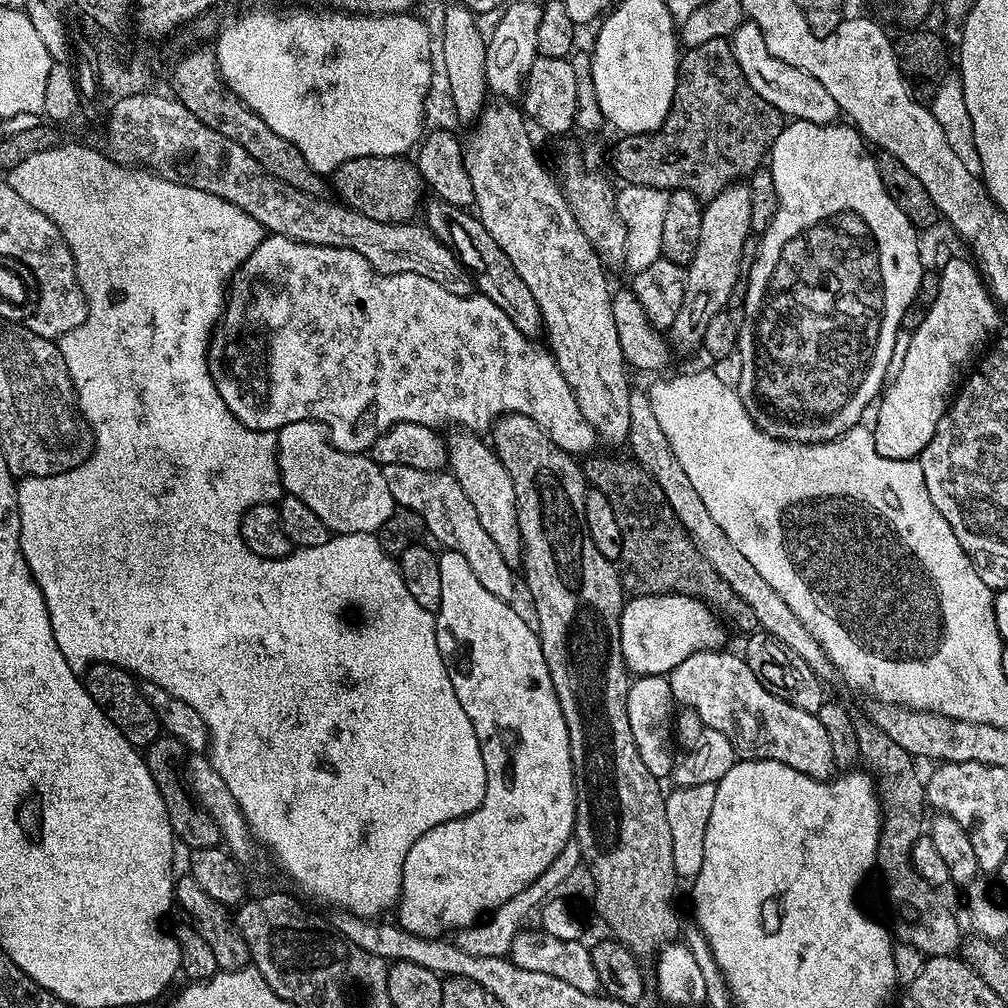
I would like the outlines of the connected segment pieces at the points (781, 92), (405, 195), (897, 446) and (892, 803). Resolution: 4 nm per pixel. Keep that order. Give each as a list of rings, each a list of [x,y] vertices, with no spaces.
[[[745,19],[741,24],[732,31],[730,37],[732,53],[750,86],[759,96],[766,98],[770,106],[774,106],[785,118],[792,120],[805,120],[815,124],[834,124],[837,123],[841,115],[838,102],[830,96],[826,86],[818,82],[810,74],[774,58],[770,50],[766,48],[766,38],[762,38],[762,30],[754,21]]]
[[[367,156],[347,160],[331,173],[330,184],[336,187],[339,203],[347,204],[366,218],[374,218],[374,222],[387,224],[409,223],[415,217],[412,215],[421,211],[426,196],[424,179],[415,163],[404,156]]]
[[[956,254],[940,269],[938,298],[934,298],[934,306],[930,306],[926,322],[919,324],[907,337],[908,345],[905,348],[903,345],[898,367],[886,391],[879,397],[880,413],[872,428],[872,437],[882,458],[915,460],[919,457],[930,438],[934,438],[934,430],[938,430],[938,422],[947,412],[961,383],[960,371],[976,351],[979,353],[997,335],[1001,309],[981,269],[969,260],[963,260],[960,254]]]
[[[853,711],[852,721],[854,722],[854,734],[858,734],[860,759],[863,767],[874,777],[880,798],[880,837],[876,851],[876,868],[881,878],[884,879],[884,888],[888,891],[888,904],[892,907],[893,918],[896,919],[895,935],[899,943],[914,946],[924,953],[925,957],[951,956],[960,944],[960,924],[956,921],[955,914],[940,901],[940,896],[936,893],[939,891],[933,885],[928,884],[926,878],[918,874],[918,870],[914,870],[912,861],[914,842],[918,842],[918,838],[926,832],[925,781],[922,776],[920,780],[919,774],[916,773],[917,761],[909,752],[902,750],[902,746],[898,746],[898,742],[894,742],[894,738],[890,738],[890,734],[880,729],[863,711]]]

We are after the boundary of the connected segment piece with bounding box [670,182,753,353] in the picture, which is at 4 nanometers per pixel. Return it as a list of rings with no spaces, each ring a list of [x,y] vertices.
[[[737,182],[729,188],[724,188],[714,199],[703,205],[702,234],[700,245],[692,261],[686,265],[684,281],[684,298],[682,310],[678,310],[678,318],[674,318],[670,329],[670,343],[677,353],[692,352],[699,349],[704,342],[706,325],[714,314],[725,311],[729,307],[728,299],[736,288],[736,283],[742,280],[742,248],[746,246],[746,238],[753,235],[752,230],[752,190],[747,183]]]

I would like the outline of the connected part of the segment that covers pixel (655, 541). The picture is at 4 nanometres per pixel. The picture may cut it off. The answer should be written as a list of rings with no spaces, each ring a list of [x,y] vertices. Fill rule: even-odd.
[[[595,456],[588,458],[593,458],[593,460],[583,461],[584,479],[591,487],[602,490],[602,494],[606,494],[606,498],[610,498],[610,506],[614,506],[614,518],[618,518],[618,527],[622,529],[620,560],[622,561],[625,593],[632,596],[694,596],[699,601],[711,605],[717,613],[723,614],[726,618],[728,615],[729,620],[738,631],[744,632],[743,634],[751,633],[757,627],[754,610],[750,610],[750,606],[746,606],[746,602],[742,602],[742,598],[738,598],[738,594],[734,594],[734,590],[730,590],[730,586],[718,574],[718,570],[714,570],[714,566],[710,566],[707,558],[696,548],[688,536],[688,531],[676,521],[672,507],[664,503],[662,486],[658,486],[655,478],[642,465],[631,459],[610,460],[606,456]],[[644,500],[652,503],[645,512]]]

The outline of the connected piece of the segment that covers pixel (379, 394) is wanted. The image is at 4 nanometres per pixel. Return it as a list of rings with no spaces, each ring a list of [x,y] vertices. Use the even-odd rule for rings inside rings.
[[[268,234],[254,250],[254,254],[250,254],[250,258],[246,258],[243,266],[237,268],[232,276],[220,322],[216,325],[208,345],[208,372],[212,375],[212,381],[222,402],[226,402],[230,414],[234,414],[234,418],[238,418],[242,426],[255,432],[277,433],[282,426],[290,422],[316,420],[328,429],[334,447],[343,452],[367,453],[372,443],[398,422],[418,422],[422,426],[430,426],[437,430],[444,430],[447,424],[454,424],[450,426],[484,434],[497,420],[509,416],[511,412],[517,412],[538,422],[541,430],[562,450],[573,454],[588,451],[591,453],[591,448],[598,444],[594,426],[578,408],[578,398],[574,396],[570,382],[566,382],[556,357],[543,343],[532,344],[536,343],[524,336],[522,330],[518,330],[518,326],[514,326],[514,322],[510,322],[510,318],[502,314],[502,310],[498,310],[498,306],[494,306],[494,302],[490,302],[485,296],[450,294],[450,290],[438,286],[438,282],[430,282],[430,278],[422,278],[422,274],[388,276],[384,272],[375,272],[370,262],[366,262],[366,258],[362,258],[362,254],[354,250],[303,244],[285,236]],[[244,328],[248,328],[248,344],[240,344]]]

